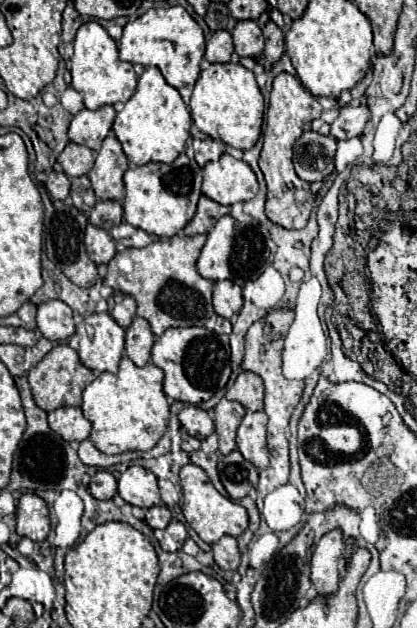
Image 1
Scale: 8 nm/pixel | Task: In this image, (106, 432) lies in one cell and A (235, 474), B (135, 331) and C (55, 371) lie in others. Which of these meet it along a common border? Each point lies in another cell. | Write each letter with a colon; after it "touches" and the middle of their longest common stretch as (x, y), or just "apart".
A: apart
B: touches (135, 363)
C: touches (84, 389)

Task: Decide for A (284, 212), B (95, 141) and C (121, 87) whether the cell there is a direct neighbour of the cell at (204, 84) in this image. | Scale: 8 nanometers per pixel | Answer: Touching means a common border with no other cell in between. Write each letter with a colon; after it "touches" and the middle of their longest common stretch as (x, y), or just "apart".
A: touches (263, 119)
B: apart
C: apart

